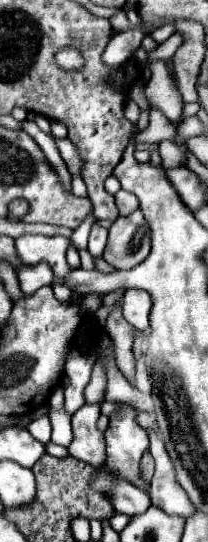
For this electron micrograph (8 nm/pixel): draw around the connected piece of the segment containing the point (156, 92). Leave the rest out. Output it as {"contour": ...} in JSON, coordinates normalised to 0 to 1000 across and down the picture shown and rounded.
{"contour":[[[731,111],[721,133],[731,133],[731,144],[712,148],[712,155],[692,162],[721,196],[779,203],[817,225],[865,229],[885,188],[808,140],[798,118],[779,111]]]}

